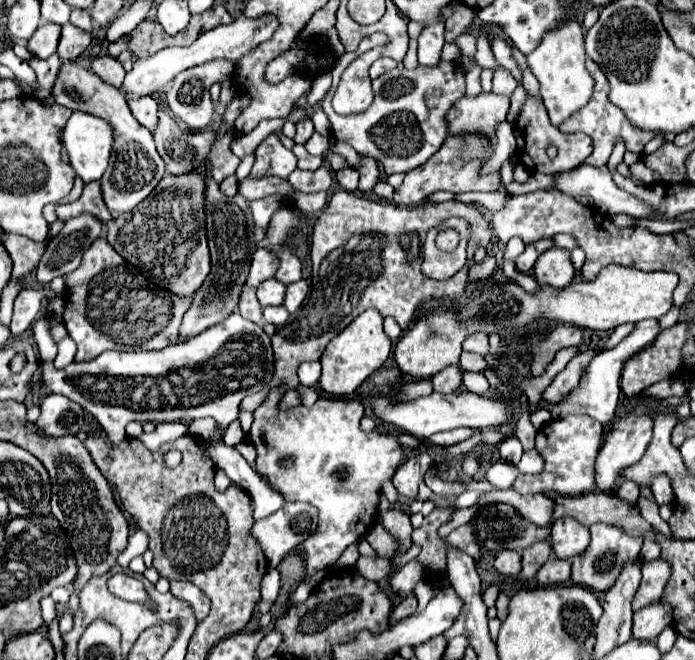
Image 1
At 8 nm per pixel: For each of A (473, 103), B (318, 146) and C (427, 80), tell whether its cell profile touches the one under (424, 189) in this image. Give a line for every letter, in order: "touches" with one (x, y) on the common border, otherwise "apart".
A: touches (475, 134)
B: apart
C: touches (428, 158)

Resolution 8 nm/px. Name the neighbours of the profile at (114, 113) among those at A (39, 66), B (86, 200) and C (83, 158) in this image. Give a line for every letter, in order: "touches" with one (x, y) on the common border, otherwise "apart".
A: touches (55, 79)
B: touches (103, 197)
C: touches (112, 133)

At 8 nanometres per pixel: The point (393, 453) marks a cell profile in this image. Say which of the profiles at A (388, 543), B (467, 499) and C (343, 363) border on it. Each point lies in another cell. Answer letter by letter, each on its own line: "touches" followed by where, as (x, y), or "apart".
A: touches (369, 529)
B: apart
C: touches (336, 397)

